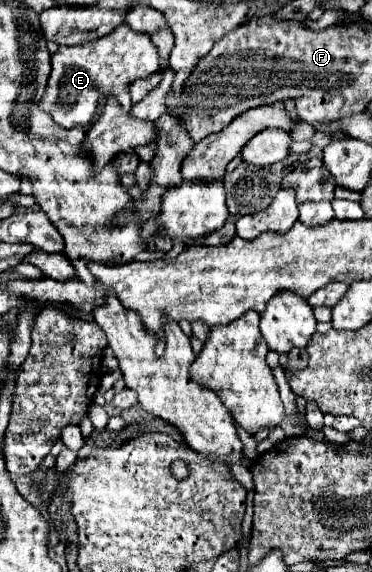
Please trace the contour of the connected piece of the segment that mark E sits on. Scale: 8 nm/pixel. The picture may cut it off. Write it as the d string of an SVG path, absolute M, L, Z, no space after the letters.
M121 24L95 42L59 46L57 54L51 56L51 64L53 70L47 80L45 98L41 98L41 110L45 110L59 126L73 128L91 124L101 100L111 96L125 112L129 112L131 82L149 78L153 72L159 72L159 54L147 34L137 34L127 24Z

